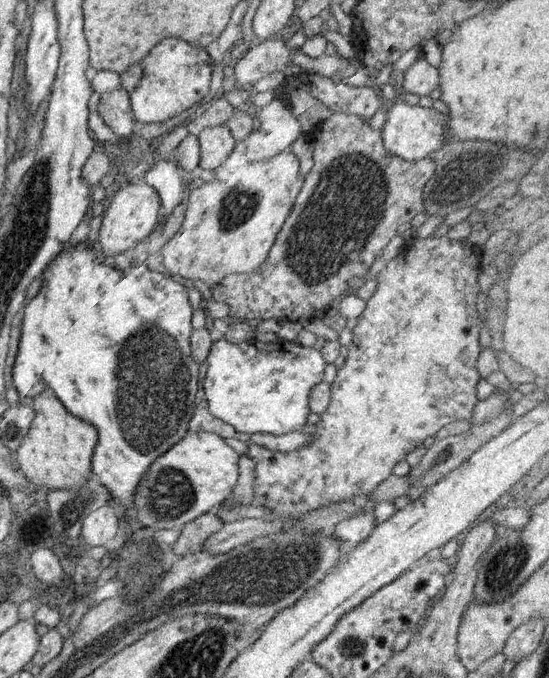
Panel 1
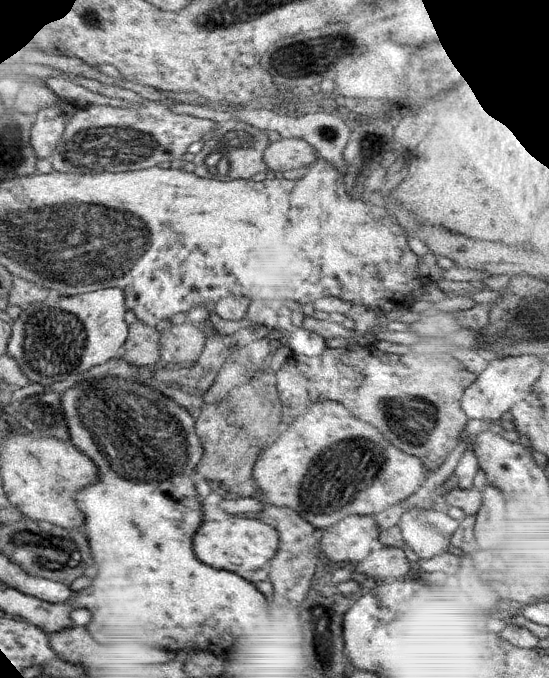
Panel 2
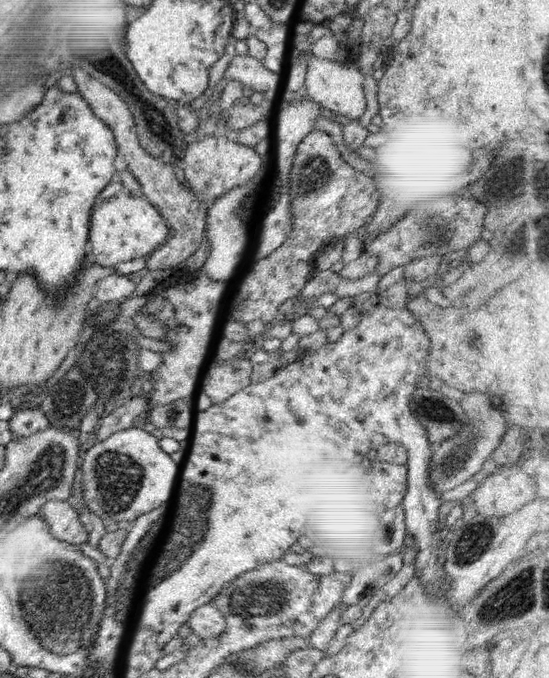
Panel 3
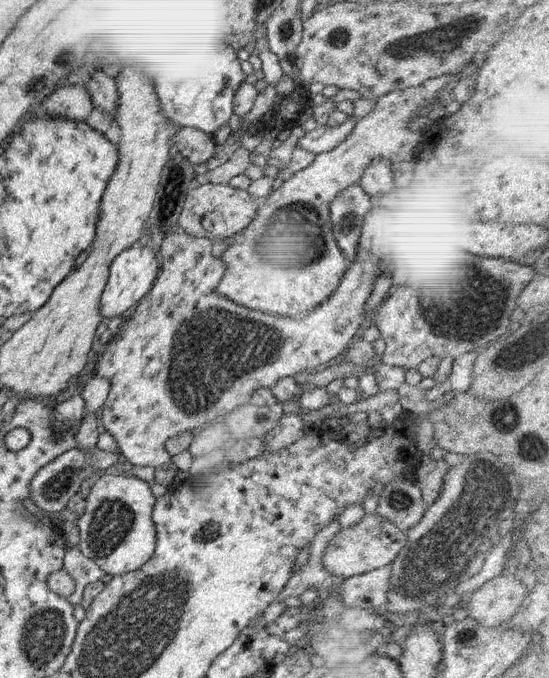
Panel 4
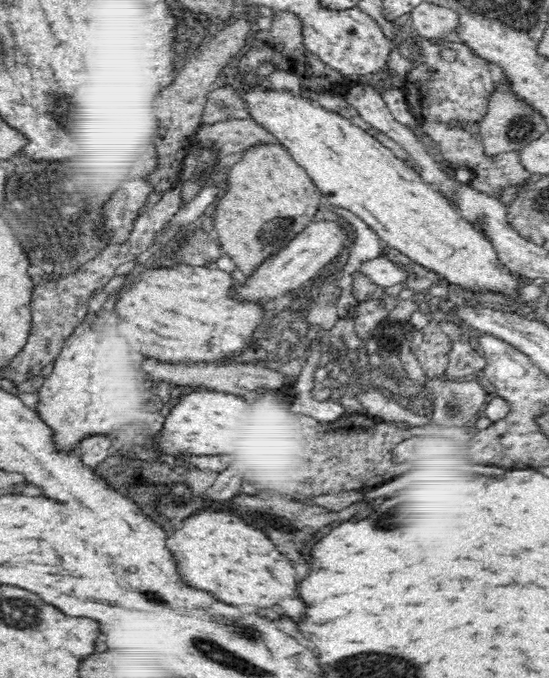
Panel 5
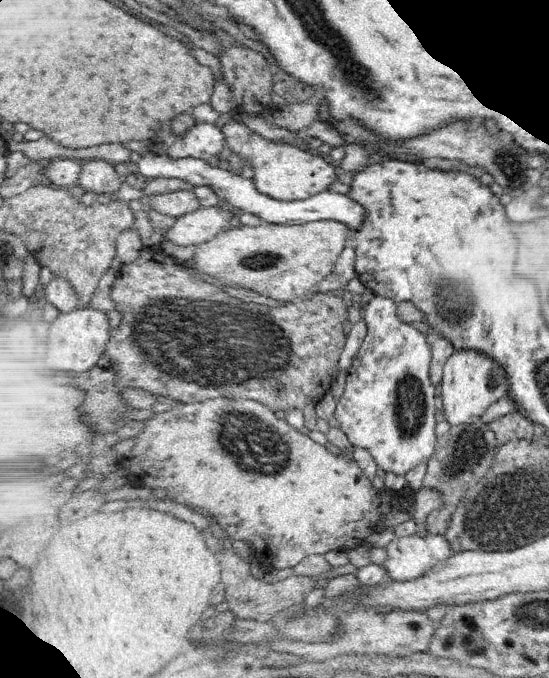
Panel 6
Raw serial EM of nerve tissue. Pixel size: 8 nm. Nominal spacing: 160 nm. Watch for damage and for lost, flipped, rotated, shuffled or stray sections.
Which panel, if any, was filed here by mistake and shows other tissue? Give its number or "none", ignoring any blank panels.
5

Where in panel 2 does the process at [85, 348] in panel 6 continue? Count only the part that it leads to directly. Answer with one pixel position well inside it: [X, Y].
[503, 381]

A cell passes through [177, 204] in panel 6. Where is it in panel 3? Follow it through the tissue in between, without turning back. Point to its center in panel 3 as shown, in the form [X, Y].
[210, 169]

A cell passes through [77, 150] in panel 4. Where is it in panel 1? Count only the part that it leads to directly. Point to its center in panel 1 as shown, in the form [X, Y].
[114, 347]

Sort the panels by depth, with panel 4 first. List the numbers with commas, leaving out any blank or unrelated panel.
4, 3, 2, 1, 6

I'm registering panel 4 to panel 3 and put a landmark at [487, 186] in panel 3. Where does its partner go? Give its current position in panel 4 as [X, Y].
[523, 267]

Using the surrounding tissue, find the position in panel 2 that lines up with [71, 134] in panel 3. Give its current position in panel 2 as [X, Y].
[237, 635]

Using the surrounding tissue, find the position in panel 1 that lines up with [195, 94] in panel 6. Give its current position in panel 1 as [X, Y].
[109, 79]

